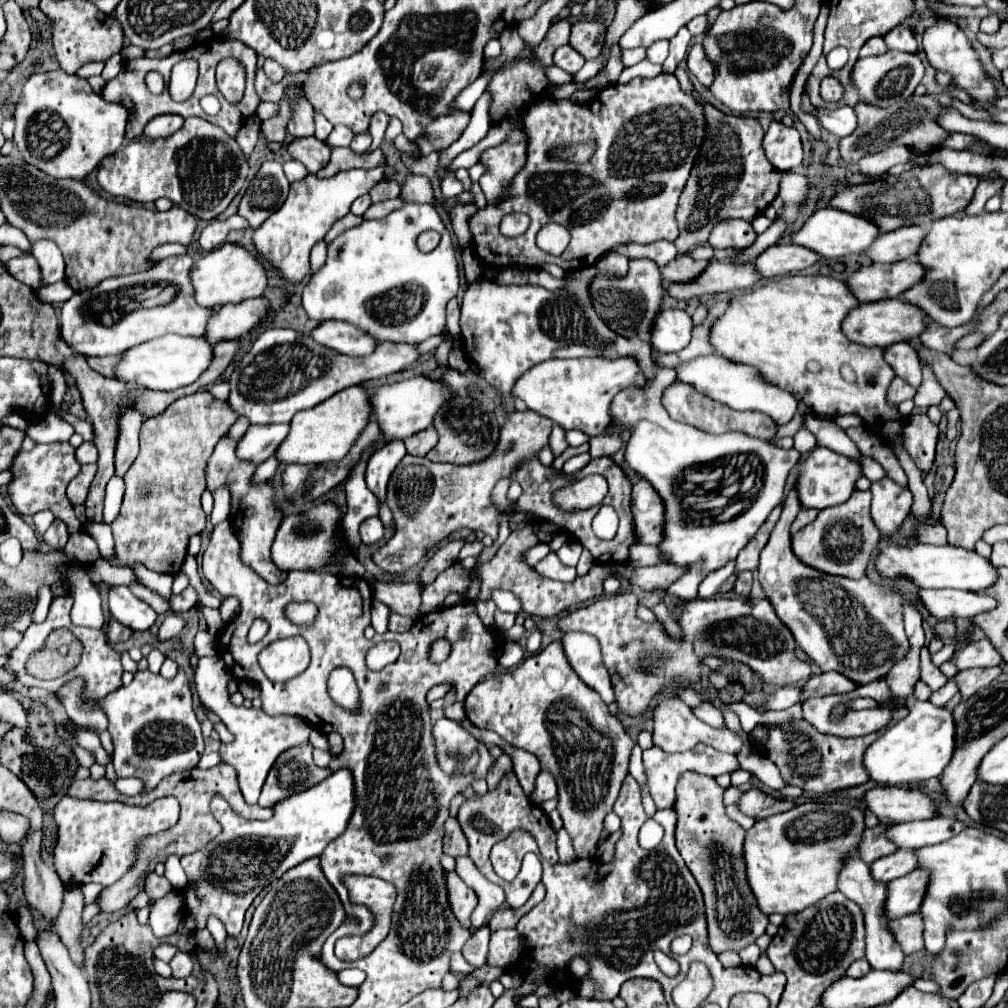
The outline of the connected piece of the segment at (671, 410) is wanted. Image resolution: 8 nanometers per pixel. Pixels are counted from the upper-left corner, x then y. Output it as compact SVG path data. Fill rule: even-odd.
M672 382L664 394L662 394L662 406L666 408L666 412L670 414L670 418L690 424L698 430L710 432L710 434L726 434L726 432L742 432L746 436L754 436L766 442L772 442L776 436L777 426L774 420L768 420L766 414L757 411L738 411L718 404L716 400L710 400L708 396L702 396L694 386L690 384L682 384L682 382Z

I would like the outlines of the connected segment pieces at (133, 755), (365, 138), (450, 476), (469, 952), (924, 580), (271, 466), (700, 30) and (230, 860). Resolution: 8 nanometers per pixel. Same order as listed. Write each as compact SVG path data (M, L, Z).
M150 670L136 672L130 686L120 686L90 706L98 706L108 716L108 732L114 742L112 762L118 778L140 778L144 782L142 792L154 790L160 780L174 772L194 768L204 754L204 738L192 710L192 692L184 670L178 670L172 680Z
M366 132L366 134L358 134L358 136L354 136L350 148L352 148L356 154L362 154L364 150L368 150L370 144L372 144L372 136Z
M512 412L502 424L496 452L484 462L454 466L436 464L428 458L406 454L390 476L386 498L386 504L390 506L396 520L396 534L386 542L386 546L372 554L374 564L386 572L406 572L408 568L416 566L434 544L458 528L482 530L484 534L492 536L492 540L496 540L500 512L490 504L490 492L500 478L510 476L518 462L538 454L548 444L550 430L552 422L538 416L536 412Z
M486 924L482 928L478 928L476 932L472 932L472 936L468 938L468 942L462 948L462 956L466 958L468 964L472 964L472 966L486 964L488 940L490 940L490 928Z
M888 544L878 556L874 564L876 572L886 580L904 578L918 588L958 588L978 592L992 586L998 578L996 568L990 560L982 558L976 552L968 552L960 546L930 546L930 544L912 544L912 546L898 546Z
M272 456L270 460L266 460L264 464L260 464L258 468L256 468L256 472L254 472L254 476L252 476L252 480L250 480L250 484L262 484L262 482L266 482L270 476L274 476L274 472L276 472L276 468L278 468L278 460L276 460L276 456Z
M696 16L696 18L692 18L692 20L686 24L686 28L688 28L694 36L704 34L706 28L708 28L708 20L706 20L706 16Z
M346 768L332 772L326 780L322 780L314 788L308 788L306 792L296 792L294 796L288 796L286 800L280 800L278 804L274 804L272 806L274 814L270 820L240 818L238 814L230 810L226 800L216 796L212 800L212 814L222 826L220 836L216 836L210 844L206 844L206 848L200 848L198 852L182 856L182 866L186 870L188 884L186 884L186 892L182 890L180 894L184 898L184 912L194 918L196 930L206 928L208 918L216 916L224 924L230 936L238 936L244 922L244 912L254 902L254 898L262 892L262 888L278 880L286 870L294 868L296 864L308 858L320 856L326 844L344 832L352 810L354 810L354 782L352 782L350 770Z

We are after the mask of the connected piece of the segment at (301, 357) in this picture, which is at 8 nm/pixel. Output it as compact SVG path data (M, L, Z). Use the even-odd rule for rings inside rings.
M274 328L260 334L234 368L226 402L238 416L248 418L250 424L288 424L296 412L314 408L348 386L360 386L368 380L406 370L418 362L420 356L414 344L380 342L372 356L352 358L320 346L300 332Z

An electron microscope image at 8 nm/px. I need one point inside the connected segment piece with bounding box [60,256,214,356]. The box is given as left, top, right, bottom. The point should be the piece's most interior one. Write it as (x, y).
(94, 322)

